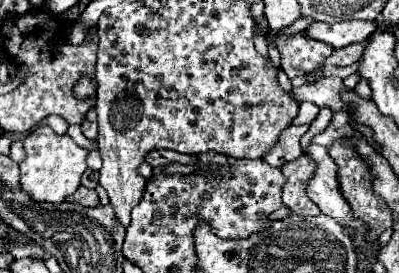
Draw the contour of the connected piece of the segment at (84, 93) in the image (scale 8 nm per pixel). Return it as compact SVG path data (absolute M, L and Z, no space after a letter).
M81 77L79 83L77 83L77 87L73 89L73 93L77 95L77 99L89 99L89 97L95 97L95 89L97 89L95 79Z

